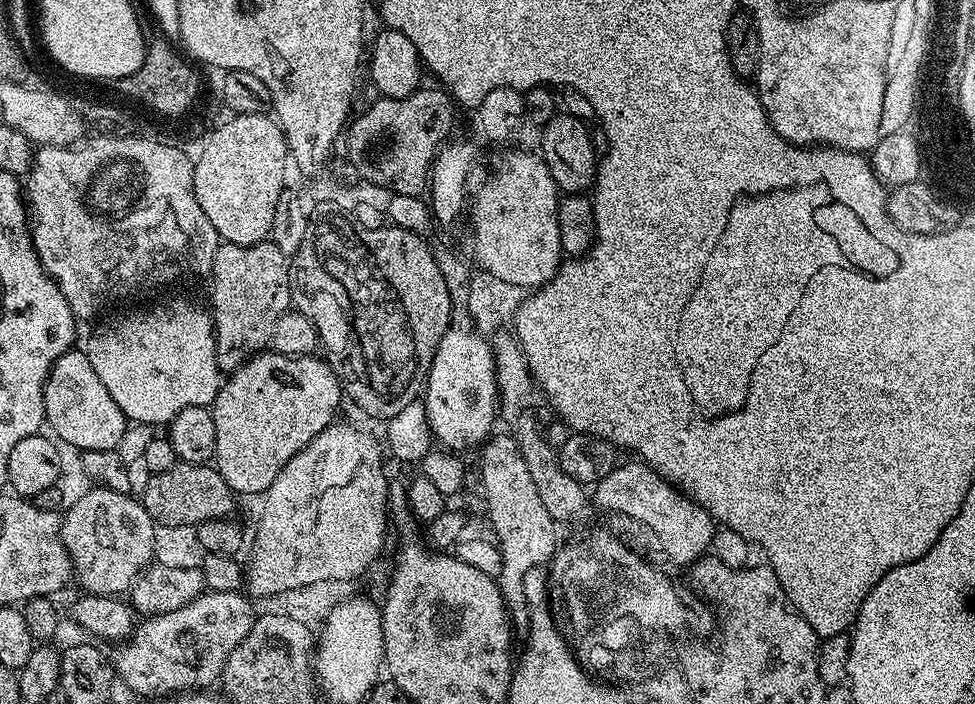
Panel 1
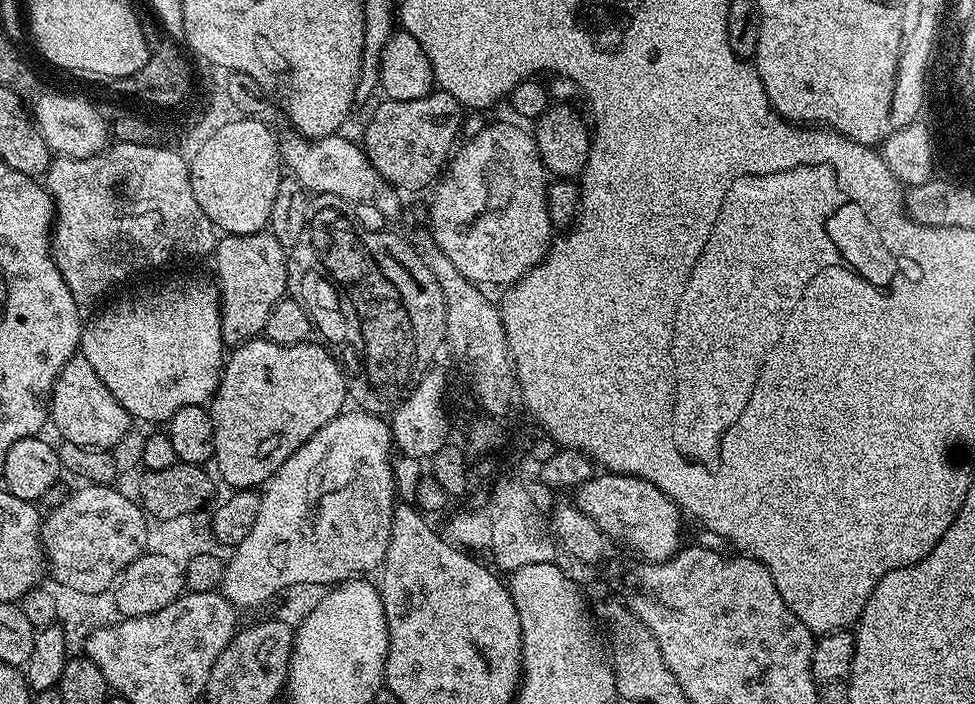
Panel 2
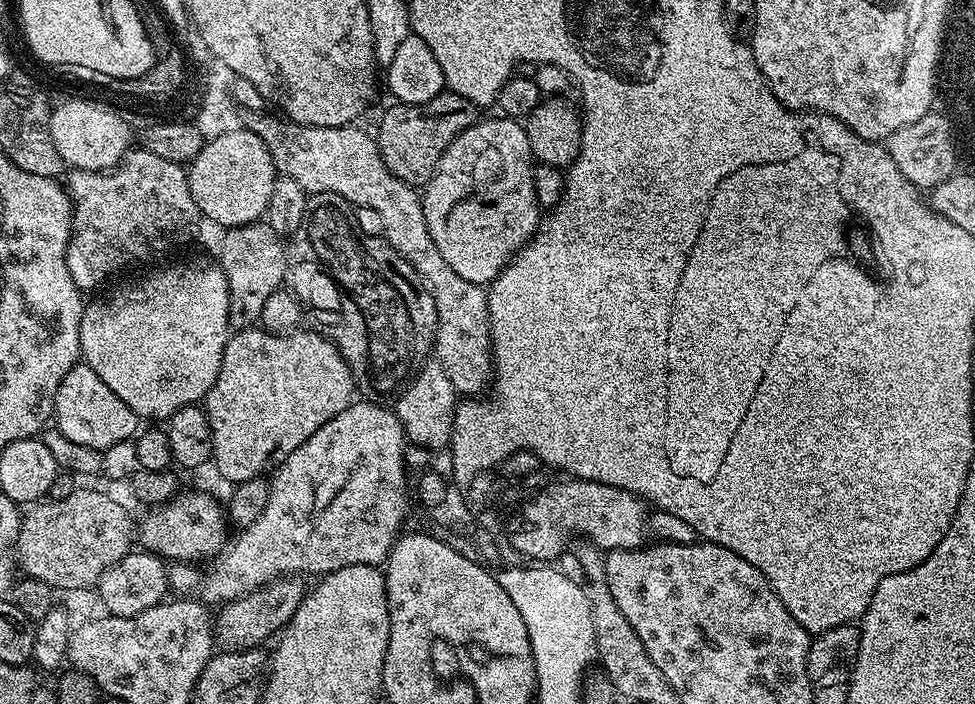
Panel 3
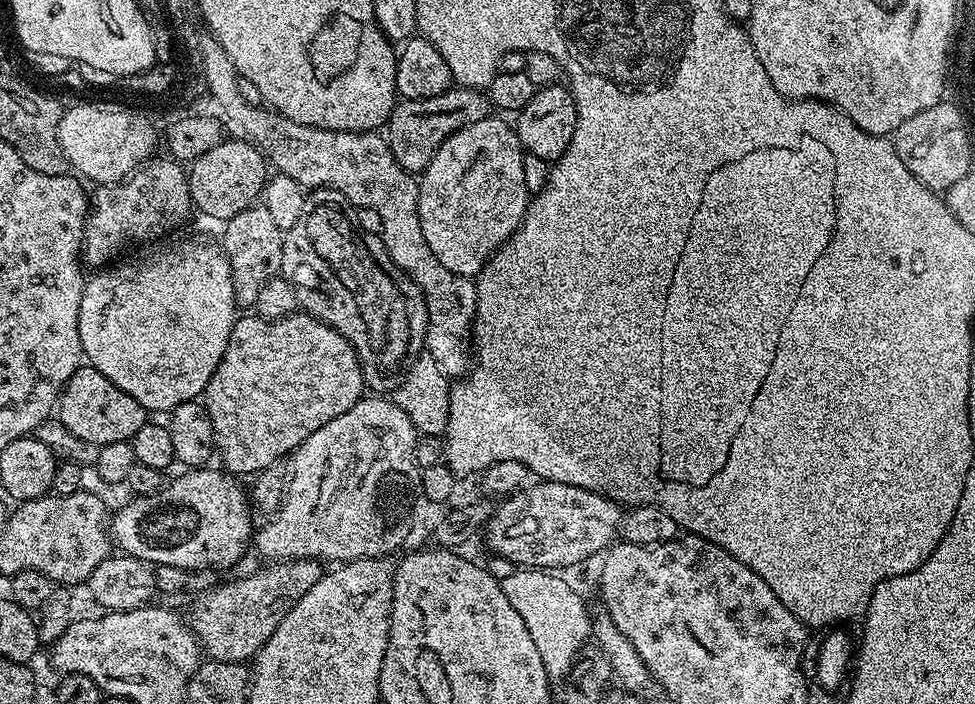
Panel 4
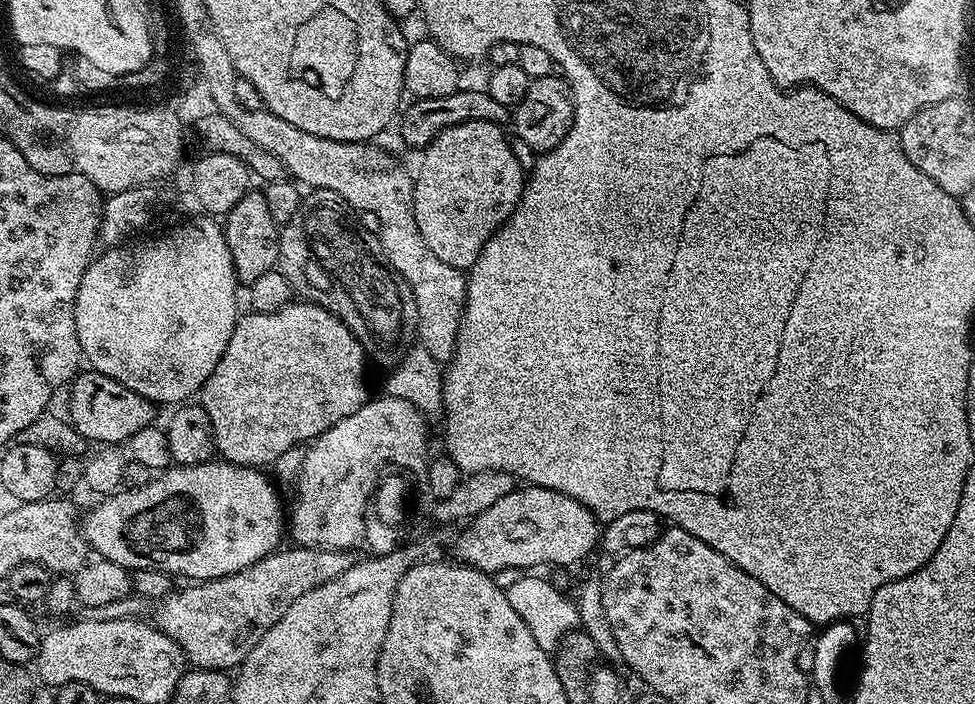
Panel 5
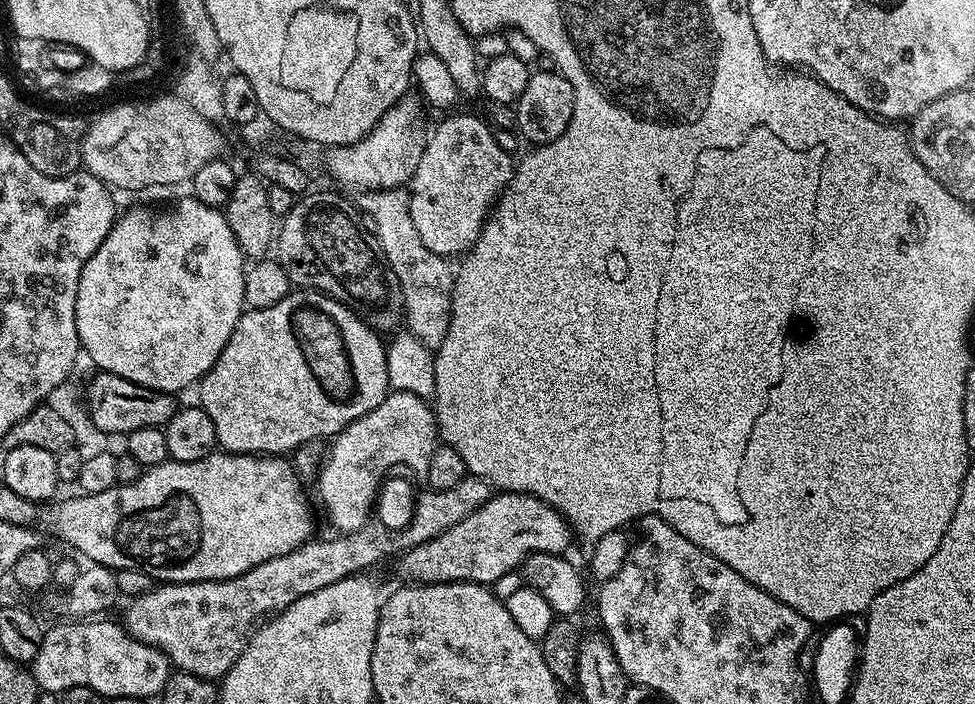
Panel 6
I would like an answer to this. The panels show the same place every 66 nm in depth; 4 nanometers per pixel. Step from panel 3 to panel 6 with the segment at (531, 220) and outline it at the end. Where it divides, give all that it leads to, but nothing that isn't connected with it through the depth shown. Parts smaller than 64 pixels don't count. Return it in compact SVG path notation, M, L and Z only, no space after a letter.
M448 116L433 132L431 129L424 142L422 158L410 181L410 218L414 218L418 238L422 238L422 242L426 242L426 246L434 250L434 254L445 258L459 257L469 248L476 247L476 242L481 239L484 231L488 213L512 180L513 157L498 146L489 121L477 116Z

